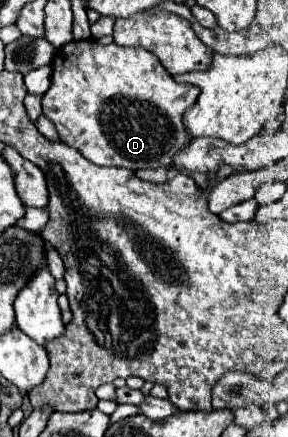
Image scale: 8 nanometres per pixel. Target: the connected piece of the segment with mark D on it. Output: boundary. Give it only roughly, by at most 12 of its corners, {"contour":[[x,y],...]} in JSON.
{"contour":[[72,40],[42,110],[94,164],[168,168],[198,86]]}

